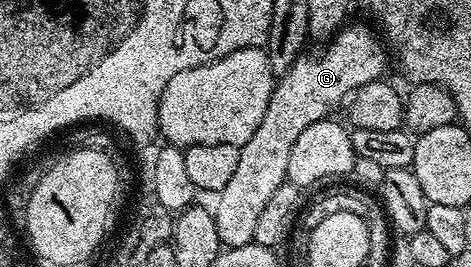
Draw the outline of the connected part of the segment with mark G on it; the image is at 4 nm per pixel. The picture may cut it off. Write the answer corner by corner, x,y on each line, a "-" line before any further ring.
351,24
341,27
331,40
317,47
320,48
317,52
301,54
294,66
290,66
290,70
273,83
262,123
258,130
254,130
250,142
240,145
238,166
230,182
226,182
224,189
215,197
214,215
221,245
237,248
253,243
254,229
266,202
270,202
274,190
287,181
290,150
294,142
298,142
298,134
302,134
306,126
314,126
314,122
329,119
331,108
339,104
341,107
357,88
385,75
387,60
364,34
363,26

